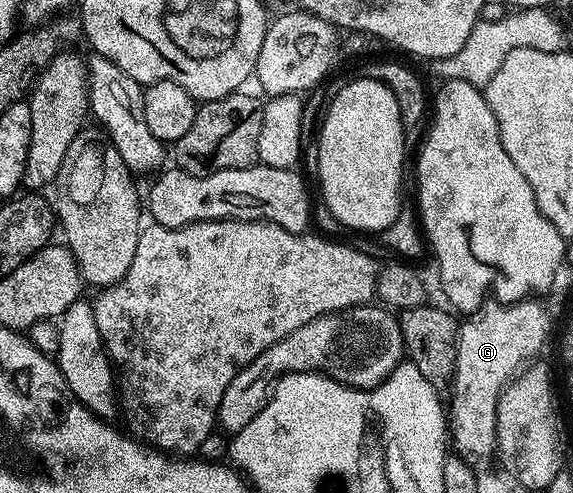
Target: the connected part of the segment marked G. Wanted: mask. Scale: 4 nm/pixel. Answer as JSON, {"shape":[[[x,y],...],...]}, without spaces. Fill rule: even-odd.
{"shape":[[[527,299],[513,303],[486,303],[481,309],[469,314],[461,322],[458,331],[458,350],[454,364],[454,379],[452,390],[454,395],[448,399],[448,433],[452,443],[458,447],[457,452],[462,455],[471,453],[474,457],[482,457],[495,450],[498,443],[496,431],[496,407],[498,396],[511,380],[538,353],[538,348],[546,341],[546,332],[550,329],[550,321],[546,318],[546,309],[537,305],[537,300]]]}

